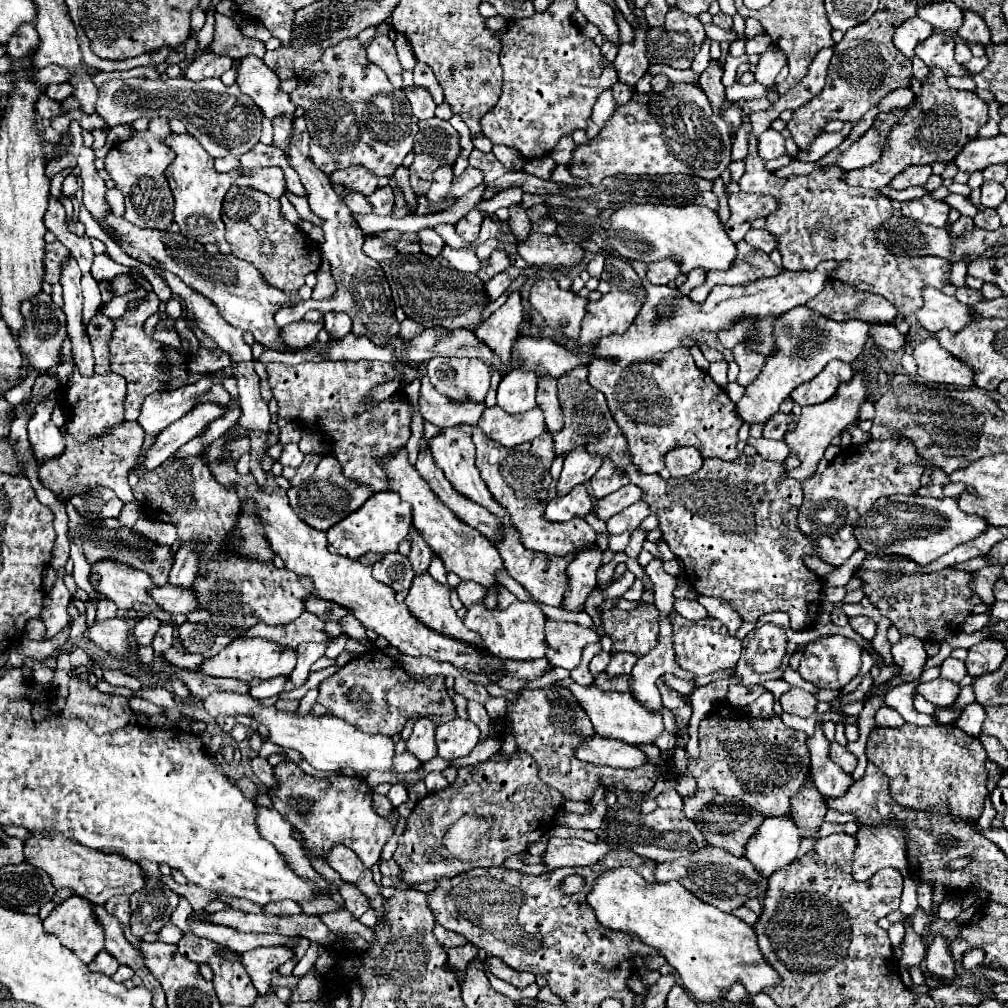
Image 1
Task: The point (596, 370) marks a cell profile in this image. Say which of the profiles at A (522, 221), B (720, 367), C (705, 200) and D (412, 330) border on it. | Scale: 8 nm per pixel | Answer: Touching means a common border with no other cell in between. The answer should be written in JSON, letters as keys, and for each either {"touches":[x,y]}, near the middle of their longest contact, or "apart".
{"A":"apart","B":{"touches":[714,381]},"C":"apart","D":"apart"}

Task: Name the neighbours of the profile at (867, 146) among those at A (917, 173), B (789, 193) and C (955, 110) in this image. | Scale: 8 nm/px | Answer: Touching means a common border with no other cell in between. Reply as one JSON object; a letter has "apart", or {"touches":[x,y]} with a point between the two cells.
{"A":"apart","B":{"touches":[838,167]},"C":{"touches":[881,146]}}

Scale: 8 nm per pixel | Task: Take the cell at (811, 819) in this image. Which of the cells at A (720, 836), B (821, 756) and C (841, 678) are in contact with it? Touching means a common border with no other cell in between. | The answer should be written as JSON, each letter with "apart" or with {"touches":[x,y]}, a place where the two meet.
{"A":"apart","B":{"touches":[817,789]},"C":"apart"}

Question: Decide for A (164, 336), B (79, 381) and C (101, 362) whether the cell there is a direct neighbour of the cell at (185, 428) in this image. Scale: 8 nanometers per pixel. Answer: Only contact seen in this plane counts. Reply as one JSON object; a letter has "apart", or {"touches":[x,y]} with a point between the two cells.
{"A":"apart","B":"apart","C":"apart"}

